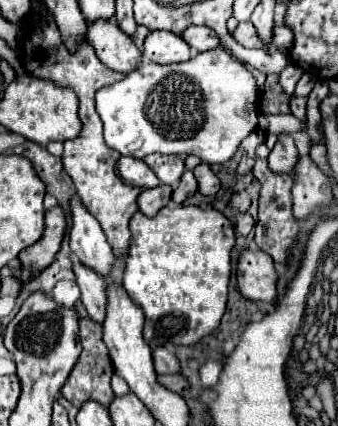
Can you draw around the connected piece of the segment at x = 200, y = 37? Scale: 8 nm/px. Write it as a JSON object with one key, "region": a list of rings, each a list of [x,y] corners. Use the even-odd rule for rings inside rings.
{"region":[[[189,26],[181,36],[185,36],[185,42],[199,52],[205,52],[205,50],[219,46],[217,34],[207,26]]]}

